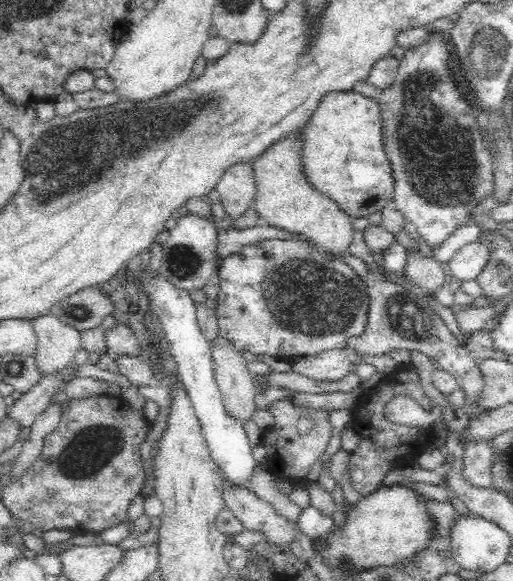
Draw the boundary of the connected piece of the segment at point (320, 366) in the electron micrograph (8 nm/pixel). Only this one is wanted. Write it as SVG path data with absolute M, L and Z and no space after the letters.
M348 347L328 348L314 356L294 356L289 360L291 370L312 380L338 380L350 373L360 354Z

